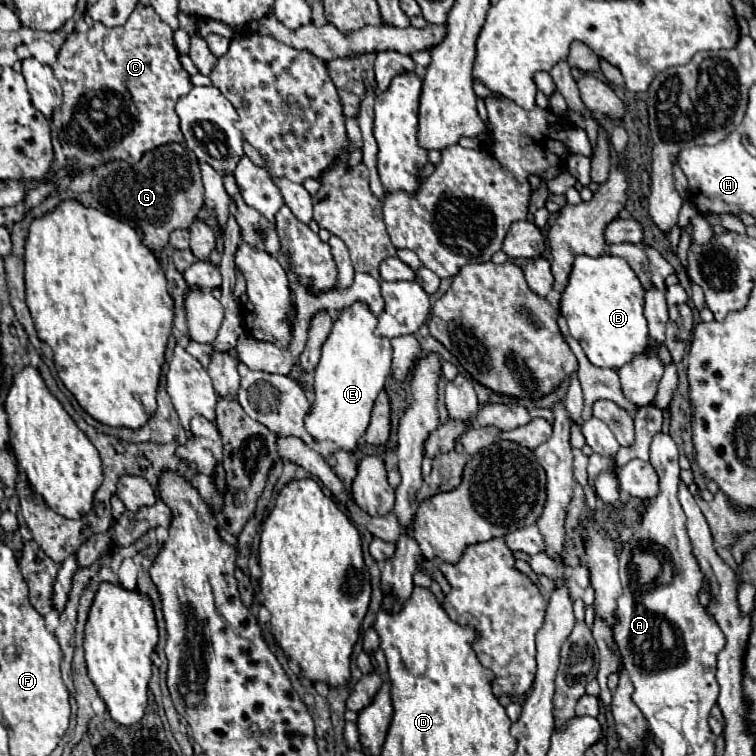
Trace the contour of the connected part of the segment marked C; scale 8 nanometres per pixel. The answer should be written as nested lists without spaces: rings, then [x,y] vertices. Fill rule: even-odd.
[[[138,4],[128,22],[118,28],[106,28],[104,24],[96,22],[86,32],[86,36],[74,36],[72,32],[60,48],[58,60],[52,64],[52,70],[64,92],[64,102],[60,108],[56,108],[50,122],[54,168],[58,168],[58,164],[62,164],[66,156],[74,156],[82,166],[90,168],[110,160],[126,160],[130,164],[136,164],[144,152],[156,146],[182,142],[174,104],[192,88],[192,82],[178,60],[170,26],[162,24],[152,6],[144,8],[142,4]]]

